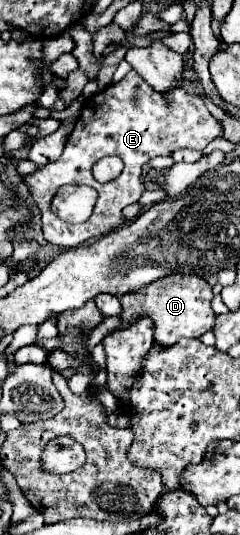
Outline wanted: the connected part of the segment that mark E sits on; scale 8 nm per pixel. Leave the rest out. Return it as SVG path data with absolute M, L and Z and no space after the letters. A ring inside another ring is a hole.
M134 69L126 73L126 77L106 87L104 91L98 91L90 99L86 99L82 107L82 115L76 121L76 127L72 135L66 141L64 153L54 163L48 163L40 169L36 169L32 175L24 177L24 185L32 193L32 199L36 201L38 209L42 211L42 231L44 239L52 245L58 245L62 249L78 247L80 243L106 235L112 229L124 225L122 209L126 205L138 203L140 195L144 193L142 183L142 165L146 165L154 157L168 157L176 149L186 147L194 151L202 151L214 137L222 133L218 121L208 113L204 101L200 97L188 95L184 89L174 89L168 93L172 99L170 103L164 101L164 95L156 93ZM118 155L124 161L124 171L120 177L116 177L110 183L100 185L92 177L92 165L100 161L102 157ZM62 185L90 185L98 191L98 201L94 207L94 213L86 223L80 225L66 225L60 217L56 217L50 211L52 195Z

